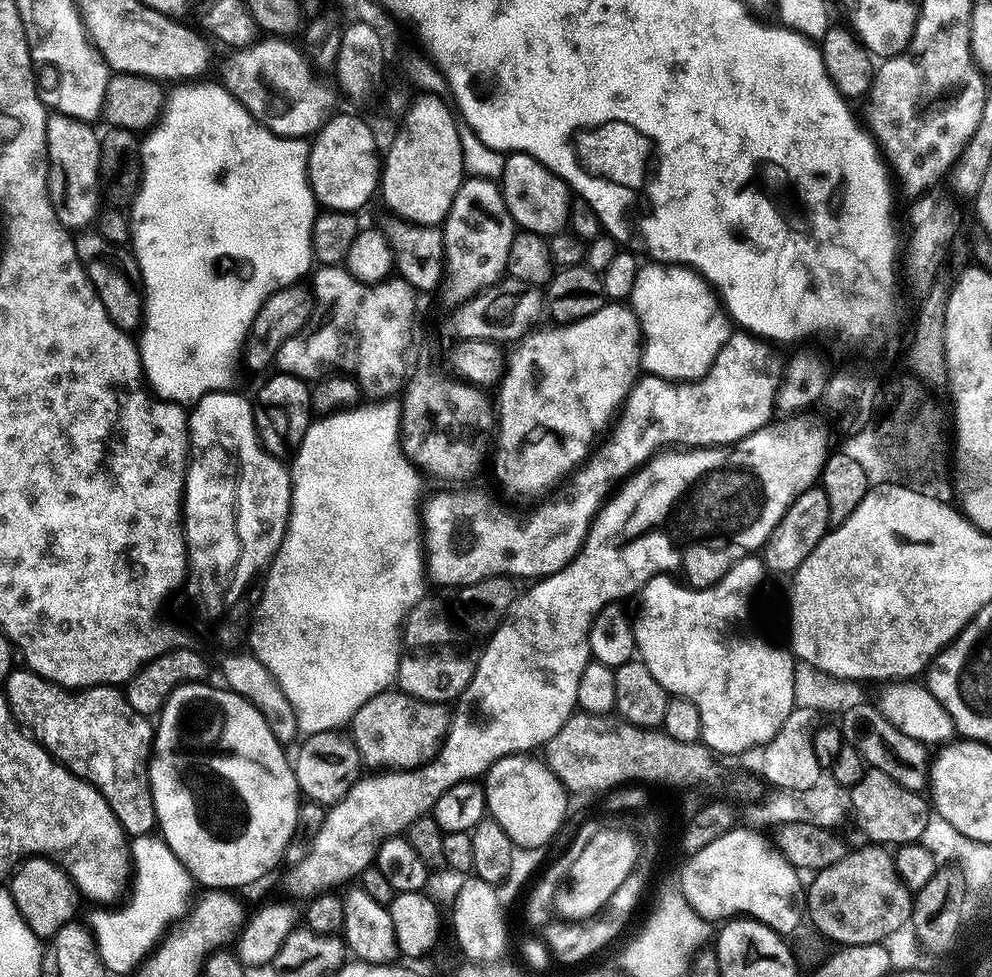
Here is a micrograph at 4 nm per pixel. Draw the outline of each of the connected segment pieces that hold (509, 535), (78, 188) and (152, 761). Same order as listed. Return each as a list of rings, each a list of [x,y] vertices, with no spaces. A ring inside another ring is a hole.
[[[732,334],[722,346],[718,358],[714,358],[712,369],[701,380],[676,383],[657,376],[641,375],[624,399],[624,407],[615,417],[614,427],[607,433],[603,443],[593,451],[579,470],[572,473],[559,493],[561,496],[553,504],[537,503],[540,505],[533,510],[532,517],[525,522],[524,528],[510,516],[494,516],[490,509],[484,508],[483,502],[476,496],[440,492],[429,500],[427,497],[422,508],[427,575],[431,579],[433,576],[440,584],[463,586],[485,580],[487,576],[525,576],[525,581],[535,582],[542,576],[562,570],[562,566],[570,563],[580,552],[592,519],[600,511],[601,504],[608,499],[614,485],[635,472],[641,464],[652,459],[658,450],[671,449],[671,444],[681,444],[681,449],[684,450],[731,446],[754,434],[773,419],[776,387],[780,381],[782,364],[781,361],[776,361],[776,356],[771,350],[773,351],[763,339],[753,338],[748,334]]]
[[[52,112],[46,122],[46,142],[48,143],[48,193],[52,199],[54,210],[58,214],[58,222],[62,222],[62,226],[69,230],[84,230],[89,226],[97,223],[98,217],[102,211],[102,179],[100,176],[100,143],[101,137],[96,134],[95,128],[87,120],[79,120],[78,118],[70,118],[61,112]]]
[[[189,682],[189,683],[187,683],[187,684],[183,684],[183,685],[182,685],[182,686],[178,686],[178,687],[177,687],[177,688],[176,688],[176,689],[175,689],[175,690],[173,690],[173,691],[172,691],[172,693],[171,693],[171,694],[169,694],[169,696],[168,696],[168,701],[166,701],[166,702],[165,702],[165,703],[164,703],[164,707],[163,707],[163,708],[161,708],[161,709],[160,709],[160,711],[159,711],[159,713],[158,713],[158,719],[157,719],[157,720],[156,720],[156,721],[155,721],[155,724],[154,724],[154,739],[153,739],[153,741],[152,741],[152,755],[151,755],[151,757],[150,757],[150,759],[149,759],[149,761],[148,761],[148,777],[149,777],[149,778],[150,778],[150,786],[151,786],[151,787],[152,787],[152,797],[153,797],[153,798],[154,798],[154,810],[155,810],[155,811],[156,811],[156,823],[157,823],[157,825],[158,825],[158,832],[159,832],[159,835],[160,835],[160,836],[161,836],[161,837],[162,837],[162,839],[163,839],[163,840],[165,840],[165,842],[167,842],[167,843],[168,843],[168,845],[169,845],[169,846],[170,846],[170,850],[171,850],[171,851],[172,851],[172,852],[173,852],[173,853],[174,853],[174,855],[175,855],[175,856],[176,856],[176,857],[178,857],[178,858],[179,858],[179,860],[180,860],[180,861],[181,861],[181,862],[182,862],[182,866],[183,866],[183,867],[184,867],[184,869],[185,869],[185,870],[186,870],[186,871],[187,871],[187,872],[188,872],[188,873],[190,873],[190,874],[191,874],[191,876],[192,876],[192,879],[193,879],[193,881],[195,881],[195,883],[196,883],[196,884],[197,884],[197,885],[200,885],[200,884],[205,884],[205,885],[204,885],[204,886],[203,886],[203,887],[204,887],[204,888],[205,888],[205,889],[208,889],[208,890],[237,890],[237,889],[236,889],[236,888],[244,888],[244,887],[246,887],[246,886],[247,886],[247,884],[256,884],[256,883],[258,883],[258,882],[259,882],[259,880],[260,880],[260,879],[262,879],[262,878],[263,878],[263,876],[264,876],[264,875],[266,875],[266,874],[267,874],[267,872],[272,872],[272,871],[274,871],[274,870],[275,870],[275,868],[276,868],[276,867],[278,867],[278,866],[279,866],[279,867],[281,867],[281,864],[282,864],[282,861],[283,861],[283,859],[284,859],[284,851],[285,851],[285,850],[286,850],[286,846],[287,846],[287,845],[288,845],[288,843],[289,843],[289,842],[290,842],[290,838],[291,838],[291,837],[292,837],[292,835],[293,835],[293,834],[295,834],[295,833],[296,833],[296,823],[297,823],[297,822],[298,822],[298,814],[299,814],[299,813],[300,813],[300,806],[301,806],[301,803],[302,803],[302,797],[301,797],[301,794],[300,794],[300,787],[299,787],[299,786],[298,786],[298,782],[297,782],[297,781],[296,781],[296,769],[295,769],[295,767],[294,767],[294,764],[293,764],[293,761],[292,761],[292,760],[291,760],[291,759],[290,759],[290,756],[289,756],[289,753],[288,753],[288,756],[287,756],[287,754],[286,754],[286,753],[284,753],[284,752],[287,752],[287,751],[286,751],[286,748],[285,748],[285,745],[283,745],[283,744],[280,744],[280,743],[279,743],[279,742],[278,742],[278,738],[277,738],[277,737],[276,737],[276,736],[275,736],[275,735],[274,735],[274,734],[270,734],[270,726],[266,726],[266,718],[262,718],[262,714],[258,714],[258,710],[257,710],[257,709],[256,709],[256,708],[255,708],[255,707],[254,707],[254,705],[253,705],[253,704],[252,704],[252,703],[251,703],[251,702],[250,702],[250,701],[248,701],[248,700],[247,700],[247,699],[246,699],[246,698],[242,698],[242,697],[241,697],[241,696],[239,696],[239,695],[238,695],[238,694],[237,694],[237,692],[234,692],[234,691],[232,691],[232,689],[231,689],[231,688],[229,688],[229,687],[227,687],[227,686],[221,686],[221,688],[215,688],[215,686],[214,686],[214,685],[212,685],[212,684],[208,684],[208,683],[209,683],[209,682]],[[184,704],[217,704],[217,706],[218,706],[218,707],[220,707],[220,712],[221,712],[221,714],[222,714],[222,715],[224,715],[224,725],[222,725],[222,726],[221,726],[221,728],[220,728],[220,726],[219,726],[219,728],[218,728],[218,739],[217,739],[217,740],[216,740],[216,741],[215,741],[215,744],[214,744],[214,747],[213,747],[213,748],[212,748],[212,749],[211,749],[211,751],[212,751],[212,753],[214,753],[214,758],[212,758],[212,760],[214,760],[214,782],[212,782],[212,784],[210,784],[210,782],[208,782],[208,784],[202,784],[202,786],[212,786],[212,790],[208,790],[208,794],[194,794],[194,792],[192,792],[192,790],[194,790],[194,784],[192,784],[192,782],[188,782],[188,784],[186,784],[186,782],[184,782],[184,784],[180,784],[180,782],[178,782],[178,774],[176,774],[176,766],[174,766],[174,764],[176,764],[176,760],[174,760],[174,754],[178,754],[178,753],[179,753],[179,752],[181,752],[181,751],[182,751],[182,748],[181,748],[181,745],[180,745],[180,744],[179,744],[179,743],[176,743],[176,739],[178,739],[178,738],[179,738],[179,736],[180,736],[180,732],[181,732],[181,728],[182,728],[182,717],[183,717],[183,716],[184,716],[184,715],[185,715],[185,712],[184,712]]]

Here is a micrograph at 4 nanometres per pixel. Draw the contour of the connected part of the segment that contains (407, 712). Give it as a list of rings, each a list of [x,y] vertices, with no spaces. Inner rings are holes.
[[[399,690],[380,692],[359,708],[350,721],[350,739],[356,745],[360,763],[368,770],[421,768],[433,760],[440,741],[448,735],[449,713],[444,704],[415,700]]]

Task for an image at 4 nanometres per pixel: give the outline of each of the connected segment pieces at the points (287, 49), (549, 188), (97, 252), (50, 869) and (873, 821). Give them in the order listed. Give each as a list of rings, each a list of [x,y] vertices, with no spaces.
[[[269,35],[257,39],[247,48],[235,49],[224,64],[222,84],[258,123],[265,124],[275,136],[308,138],[319,132],[328,117],[337,111],[338,92],[331,83],[328,85],[322,77],[316,76],[313,61],[299,43],[292,42],[288,38]]]
[[[525,152],[507,153],[498,183],[502,198],[506,202],[506,210],[510,210],[517,229],[545,238],[565,231],[570,203],[568,183],[554,175],[546,166],[542,166],[538,158]]]
[[[96,230],[81,231],[75,242],[78,258],[92,279],[102,306],[106,306],[106,314],[122,331],[135,333],[144,319],[144,285],[140,283],[140,267],[135,256],[127,247],[106,242]]]
[[[29,856],[21,860],[10,877],[10,891],[26,926],[41,938],[56,936],[62,926],[73,923],[77,919],[76,907],[82,903],[76,883],[60,865],[46,856]]]
[[[868,768],[864,773],[862,782],[858,782],[853,786],[850,792],[850,802],[852,804],[850,809],[851,819],[856,819],[857,826],[872,839],[869,841],[875,842],[877,845],[899,846],[902,844],[915,844],[923,837],[920,835],[928,828],[929,801],[921,793],[906,790],[906,786],[894,782],[894,778],[890,778],[890,774],[882,774],[882,770],[877,768]]]

